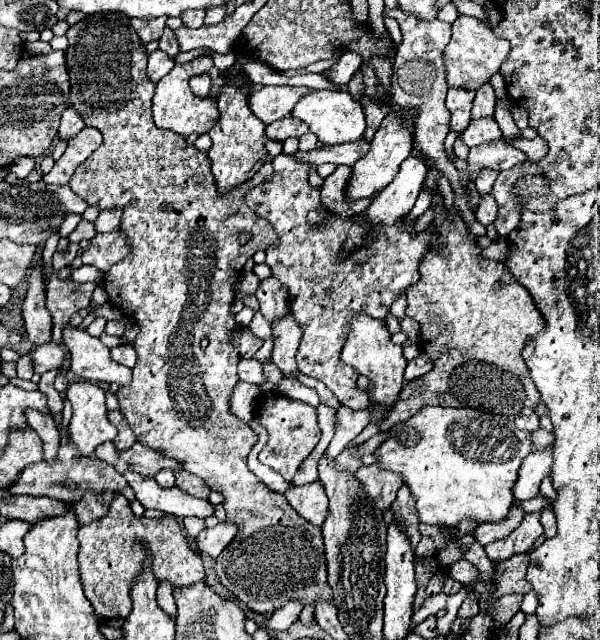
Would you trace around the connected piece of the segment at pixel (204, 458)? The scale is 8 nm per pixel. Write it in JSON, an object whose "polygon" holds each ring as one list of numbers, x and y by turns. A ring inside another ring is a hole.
{"polygon":[[86,16,82,22,74,24,70,30,68,30,68,40,70,40,70,46,66,50,66,56,68,56,68,74,70,74,70,80,72,80,72,106,82,114,86,126,94,126,102,132,104,136,104,142,102,146,90,154,90,158,86,162,82,162,76,170,74,170,74,176,70,180,70,186,72,190,82,196,88,204,98,204,100,210,104,208,112,208,112,206,120,206,124,210,124,216,122,216,122,222,120,222,120,230,128,236,128,242,132,246,132,254,128,258,124,258,122,262,114,264,106,276,104,276,104,290,108,292,110,296,110,304,118,306,124,310,126,318,134,320,140,324,140,334,136,336,134,340,134,346,138,350,138,362,132,370,134,378,132,378,132,384,128,388,120,388,118,390,118,402,120,402,120,410,122,414,126,416,128,424,132,426,134,430,134,436,138,442,154,448,154,450,160,450,162,454,170,456,170,458,176,458,184,464,184,468,196,476,200,476,212,490,216,492,222,492,224,494,224,508,226,508,226,514,228,514,228,522,236,522,240,528,238,536,228,544,228,548,218,556,216,560,216,574,220,576,222,584,238,598,242,600,250,610,258,612,258,614,268,614,272,610,278,610,282,608,288,600,298,600,302,602,304,606,310,604,314,606,316,602,322,602,322,600,332,600,332,588,328,586,328,570,326,570,326,556,324,556,324,538,322,538,322,530,314,524,310,524,308,520,304,520,298,512,294,512,294,508,288,504,288,500,284,500,284,494,278,494,278,492,272,492,270,488,266,488,266,484,262,484,246,466,246,456,248,452,252,450,252,446,256,444,258,436,252,432,252,428,236,418,232,412,230,412,230,398,232,398,232,392,234,392,234,386,240,382,238,378,238,362,240,362,240,354,238,354,238,348,234,346,232,342,232,334,238,332,240,328,236,326,236,320,234,320,234,314,232,314,232,302,234,302,234,294,232,294,232,286,238,282,240,274,242,274,242,268,246,264,246,260,256,252,256,250,266,250,268,244,274,244,276,242,276,236,272,232,272,226,262,220,260,216,256,216,246,204,244,204,244,192,248,192,252,186,260,184,262,180,268,180,268,176,272,176,272,164,264,164,256,176,252,180,246,180,244,184,240,184,238,188,230,190,230,192,220,192,218,186,216,186,216,180,214,180,214,174,210,170,210,160,208,160,208,154,206,152,200,152,196,150,194,146,186,146,186,140,184,136,172,132,172,130,160,130,156,128,154,120,152,120,152,96,154,96,154,84,150,80,146,80,146,52,144,52,144,46,142,42,138,40,138,34,134,32,128,16],[164,204,170,204,172,210,164,210],[242,234,248,234,248,242,246,244,240,244,240,236],[202,338,208,338,210,344,202,350,200,342]]}

